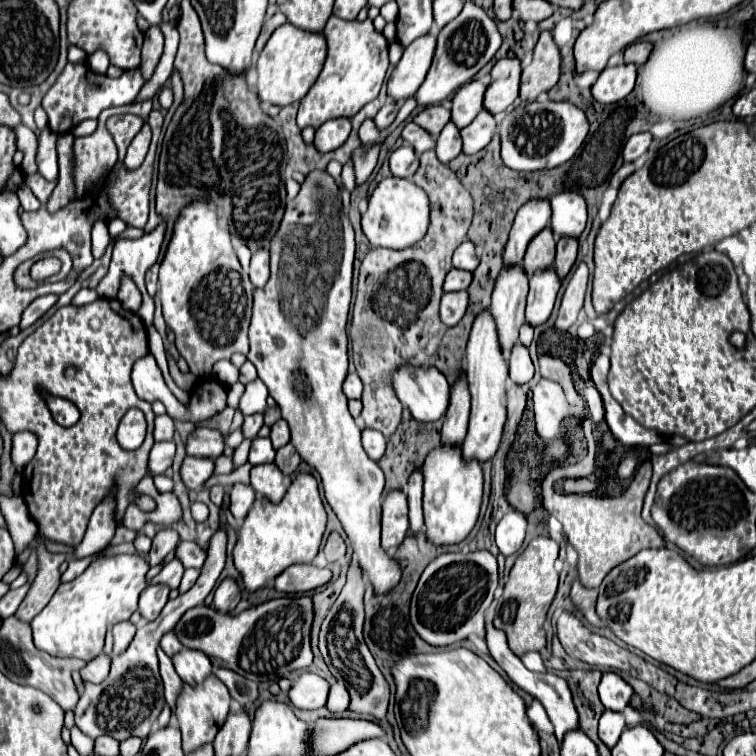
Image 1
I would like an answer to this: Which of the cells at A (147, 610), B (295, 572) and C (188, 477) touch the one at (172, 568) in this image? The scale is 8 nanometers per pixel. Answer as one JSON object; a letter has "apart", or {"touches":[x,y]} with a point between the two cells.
{"A":{"touches":[159,584]},"B":"apart","C":"apart"}

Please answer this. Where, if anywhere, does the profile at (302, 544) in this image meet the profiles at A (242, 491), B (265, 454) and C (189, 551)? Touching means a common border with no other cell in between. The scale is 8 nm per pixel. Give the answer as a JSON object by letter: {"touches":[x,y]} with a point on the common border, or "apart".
{"A":{"touches":[249,510]},"B":"apart","C":"apart"}

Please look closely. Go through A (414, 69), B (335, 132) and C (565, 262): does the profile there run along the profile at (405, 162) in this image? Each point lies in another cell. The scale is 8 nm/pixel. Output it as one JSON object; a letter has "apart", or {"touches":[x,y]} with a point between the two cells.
{"A":"apart","B":"apart","C":"apart"}

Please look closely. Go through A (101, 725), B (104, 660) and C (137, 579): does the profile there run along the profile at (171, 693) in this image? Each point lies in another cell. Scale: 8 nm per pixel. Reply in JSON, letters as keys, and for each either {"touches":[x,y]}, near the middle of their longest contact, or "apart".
{"A":{"touches":[160,675]},"B":"apart","C":"apart"}

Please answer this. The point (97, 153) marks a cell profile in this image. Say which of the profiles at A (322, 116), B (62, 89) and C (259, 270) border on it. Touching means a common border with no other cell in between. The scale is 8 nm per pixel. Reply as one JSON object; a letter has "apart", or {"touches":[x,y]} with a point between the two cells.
{"A":"apart","B":{"touches":[113,107]},"C":"apart"}

